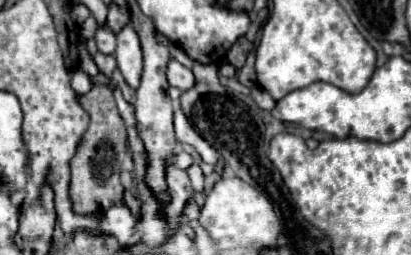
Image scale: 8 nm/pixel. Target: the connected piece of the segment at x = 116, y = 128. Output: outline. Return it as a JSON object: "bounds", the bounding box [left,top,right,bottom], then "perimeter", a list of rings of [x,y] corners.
{"bounds":[69,84,127,216],"perimeter":[[[93,84],[93,88],[79,96],[79,104],[87,110],[91,122],[87,132],[83,134],[77,154],[71,160],[71,184],[69,184],[69,198],[73,204],[73,212],[87,216],[87,214],[99,214],[99,210],[107,210],[111,206],[125,204],[123,200],[123,184],[119,180],[119,164],[117,156],[127,154],[127,132],[125,124],[117,112],[113,92],[107,86]]]}

